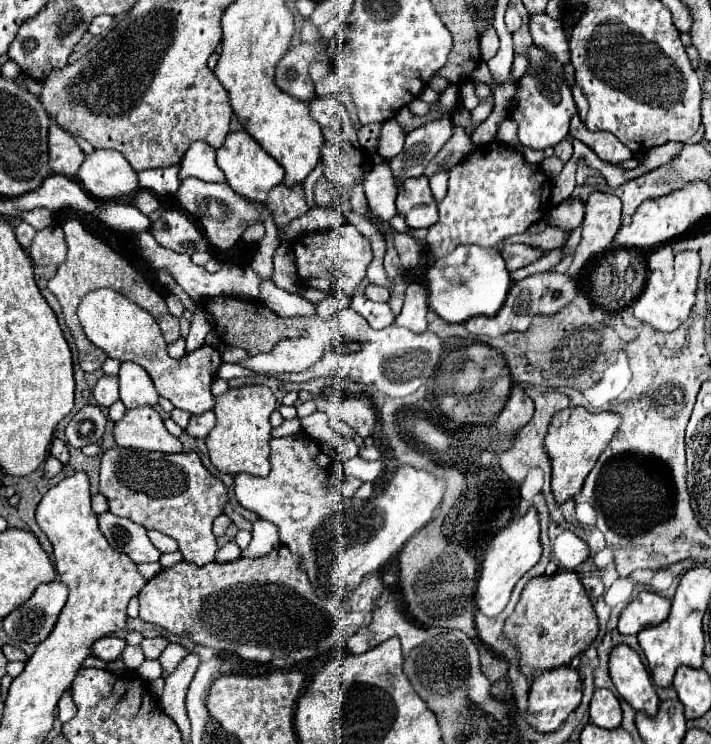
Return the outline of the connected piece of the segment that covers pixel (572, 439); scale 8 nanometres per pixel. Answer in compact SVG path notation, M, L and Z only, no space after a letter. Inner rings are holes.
M570 406L554 414L550 430L546 434L546 450L552 458L552 492L558 504L574 498L580 492L588 472L594 468L598 456L606 450L608 442L622 424L622 416L616 412L588 412L582 406Z

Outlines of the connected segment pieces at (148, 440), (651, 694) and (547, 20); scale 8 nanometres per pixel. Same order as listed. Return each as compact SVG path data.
M152 406L126 410L124 418L114 424L114 442L118 448L148 452L182 452L178 438L168 434L160 414Z
M620 644L610 654L610 676L618 694L636 710L654 716L660 700L640 656L626 644Z
M538 14L538 18L530 18L530 34L536 48L554 54L562 64L570 62L570 49L562 30L562 20L552 20L548 14Z

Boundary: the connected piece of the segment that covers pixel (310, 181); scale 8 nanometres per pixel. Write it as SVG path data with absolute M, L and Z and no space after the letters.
M318 164L310 174L308 174L308 178L306 178L306 182L304 182L304 192L306 192L306 202L310 204L310 208L314 206L314 200L312 200L312 188L314 188L314 184L316 184L316 180L322 176L322 164Z

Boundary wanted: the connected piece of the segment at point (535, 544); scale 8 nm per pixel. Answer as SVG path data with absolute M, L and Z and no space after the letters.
M532 506L522 518L516 518L510 526L506 526L502 532L496 534L492 544L486 550L480 578L478 578L478 588L476 588L476 606L482 614L486 616L496 616L500 614L512 594L512 588L516 582L540 560L542 554L542 544L540 544L540 522L538 522L538 512Z

